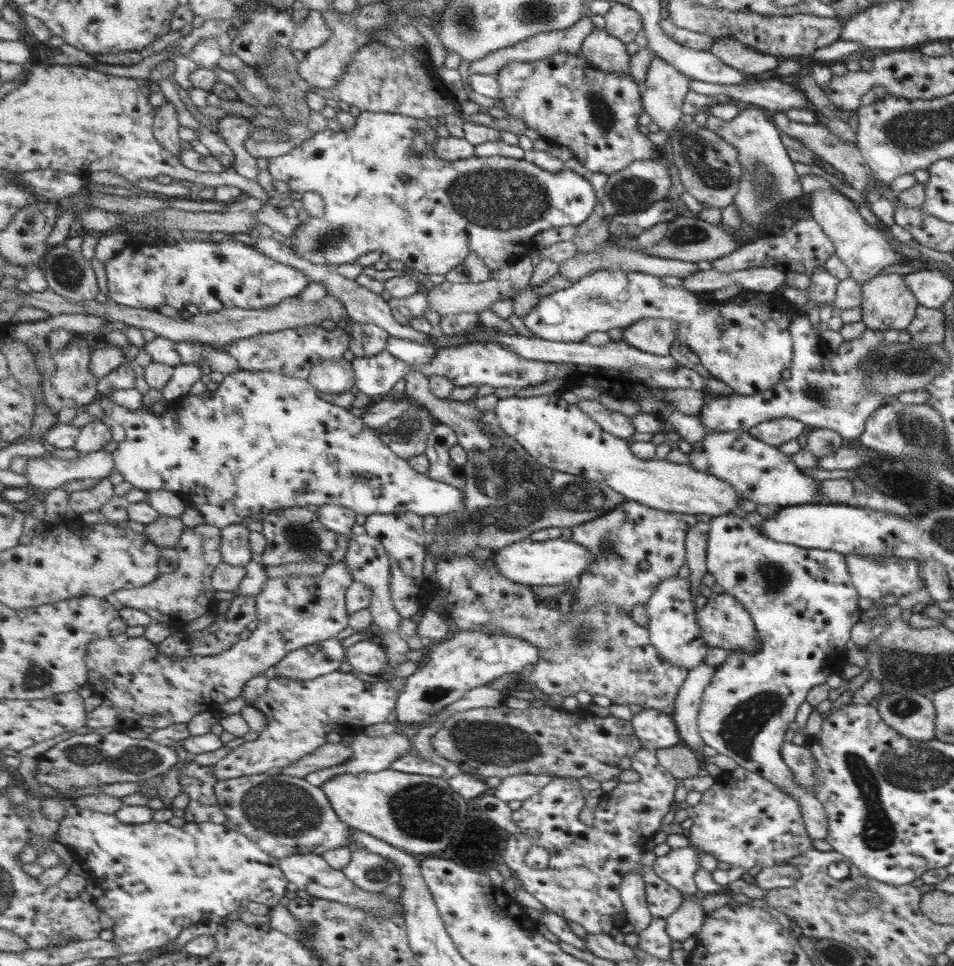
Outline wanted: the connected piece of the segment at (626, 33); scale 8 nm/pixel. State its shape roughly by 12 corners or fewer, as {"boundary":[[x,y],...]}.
{"boundary":[[612,3],[606,30],[625,44],[644,30],[639,13]]}

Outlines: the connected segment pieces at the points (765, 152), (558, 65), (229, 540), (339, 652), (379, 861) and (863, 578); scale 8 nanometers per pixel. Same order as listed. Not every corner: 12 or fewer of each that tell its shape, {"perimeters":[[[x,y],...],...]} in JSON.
{"perimeters":[[[765,110],[706,126],[737,151],[732,204],[763,227],[767,210],[804,194]],[[510,62],[497,104],[592,172],[654,157],[631,74]],[[247,525],[222,529],[224,563],[246,568],[255,559]],[[327,639],[290,652],[277,676],[313,680],[344,669],[346,648]],[[352,851],[342,871],[369,892],[401,880],[392,860]],[[847,554],[858,597],[875,601],[924,587],[913,559]]]}

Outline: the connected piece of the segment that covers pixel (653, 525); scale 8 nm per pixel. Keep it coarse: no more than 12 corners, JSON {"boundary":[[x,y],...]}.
{"boundary":[[625,501],[573,528],[577,612],[631,614],[686,564],[692,514]]}

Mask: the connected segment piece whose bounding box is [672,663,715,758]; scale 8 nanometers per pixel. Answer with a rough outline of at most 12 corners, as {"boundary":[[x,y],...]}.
{"boundary":[[715,668],[689,671],[672,715],[682,744],[705,746],[698,716]]}

